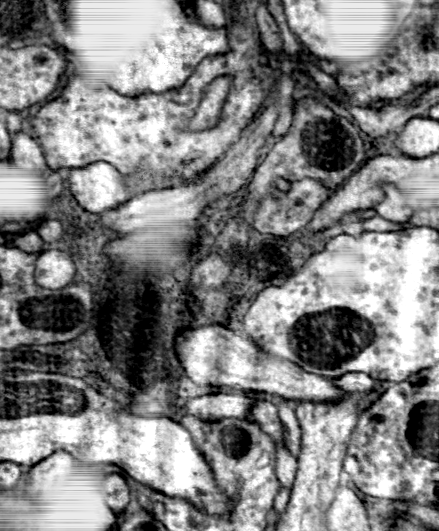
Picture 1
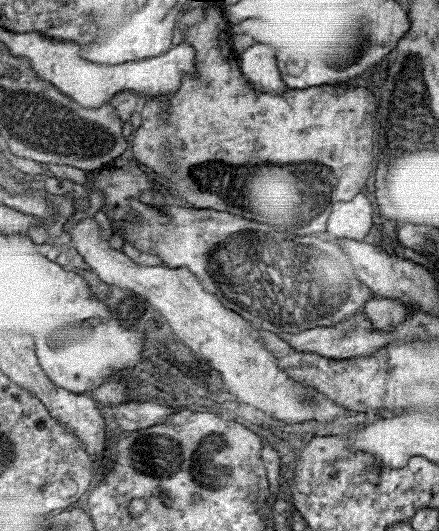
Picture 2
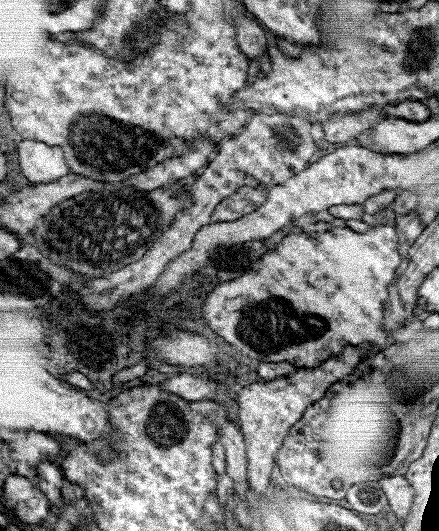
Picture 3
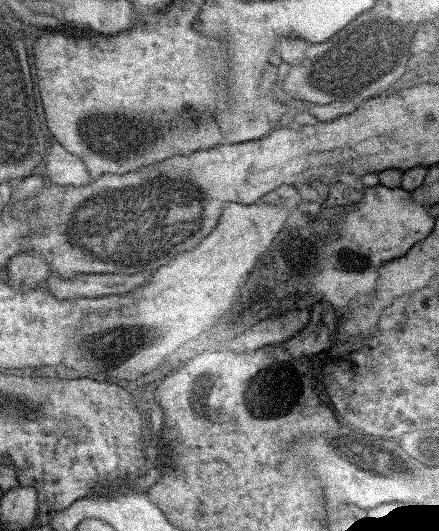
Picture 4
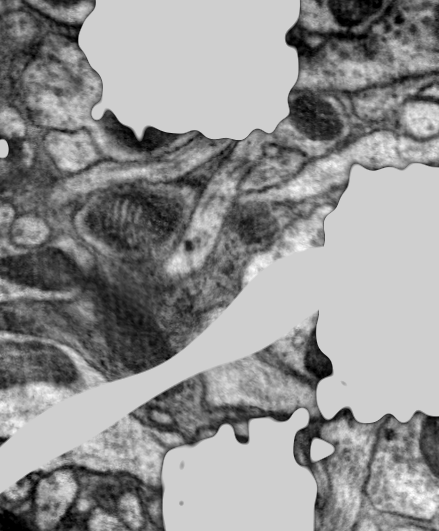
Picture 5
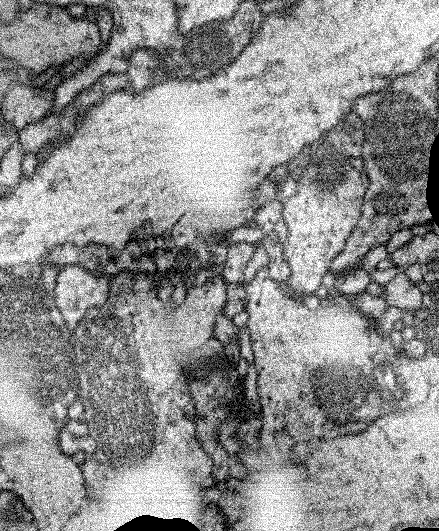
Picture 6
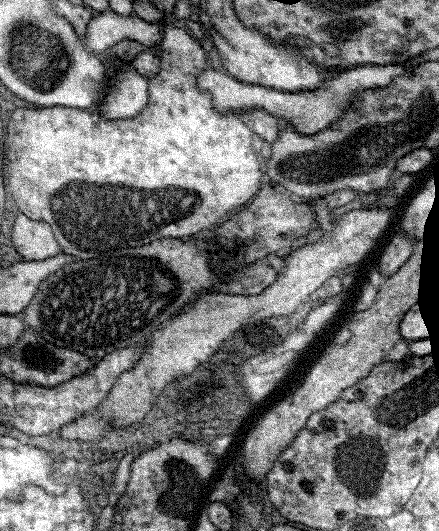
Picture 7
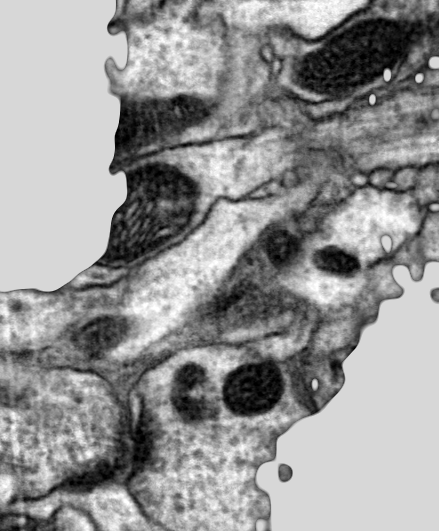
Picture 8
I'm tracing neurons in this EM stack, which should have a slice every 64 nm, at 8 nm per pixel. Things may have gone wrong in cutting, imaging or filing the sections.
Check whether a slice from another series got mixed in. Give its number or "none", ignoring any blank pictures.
6

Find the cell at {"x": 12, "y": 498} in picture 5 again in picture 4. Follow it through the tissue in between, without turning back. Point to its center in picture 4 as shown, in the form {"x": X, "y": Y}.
{"x": 4, "y": 477}

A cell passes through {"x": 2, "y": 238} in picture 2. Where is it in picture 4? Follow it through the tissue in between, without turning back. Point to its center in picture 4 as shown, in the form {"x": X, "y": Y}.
{"x": 413, "y": 178}

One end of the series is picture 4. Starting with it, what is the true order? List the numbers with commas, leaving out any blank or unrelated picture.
4, 8, 2, 7, 3, 5, 1

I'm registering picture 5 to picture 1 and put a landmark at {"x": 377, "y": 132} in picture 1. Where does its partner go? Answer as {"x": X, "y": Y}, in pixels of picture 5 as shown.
{"x": 370, "y": 110}

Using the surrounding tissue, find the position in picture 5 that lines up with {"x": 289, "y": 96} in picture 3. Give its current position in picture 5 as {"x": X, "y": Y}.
{"x": 316, "y": 79}

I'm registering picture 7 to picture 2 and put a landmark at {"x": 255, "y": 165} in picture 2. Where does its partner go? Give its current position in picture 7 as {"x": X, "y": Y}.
{"x": 132, "y": 188}

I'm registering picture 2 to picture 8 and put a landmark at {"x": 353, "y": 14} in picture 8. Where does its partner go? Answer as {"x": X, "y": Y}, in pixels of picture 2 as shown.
{"x": 49, "y": 83}

